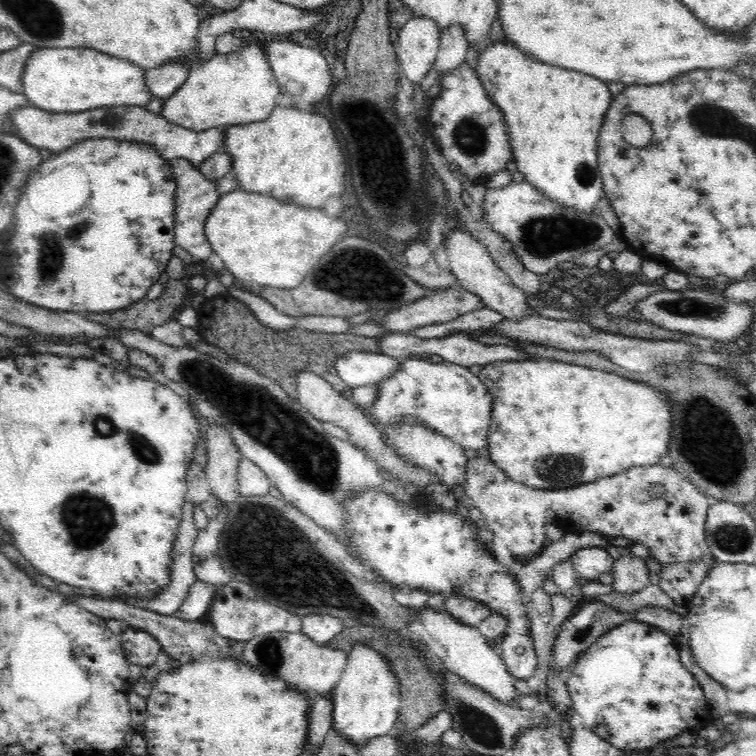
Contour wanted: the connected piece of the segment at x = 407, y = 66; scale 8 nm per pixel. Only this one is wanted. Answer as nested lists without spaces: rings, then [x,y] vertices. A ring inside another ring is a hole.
[[[412,16],[400,28],[395,53],[403,74],[414,85],[421,85],[424,76],[435,66],[440,32],[433,20],[423,16]]]

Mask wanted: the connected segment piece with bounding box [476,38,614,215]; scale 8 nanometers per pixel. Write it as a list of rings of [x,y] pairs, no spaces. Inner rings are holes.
[[[513,42],[491,43],[479,56],[477,73],[488,97],[502,111],[506,123],[508,140],[512,145],[513,162],[518,172],[524,176],[538,192],[556,204],[575,208],[580,213],[592,215],[598,200],[603,196],[603,182],[597,163],[598,137],[603,119],[610,108],[614,96],[608,85],[592,76],[556,68],[545,62],[526,58]]]

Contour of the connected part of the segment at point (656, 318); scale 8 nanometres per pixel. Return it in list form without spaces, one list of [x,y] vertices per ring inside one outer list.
[[[699,289],[658,291],[638,300],[633,308],[641,312],[642,318],[662,328],[695,334],[717,341],[736,341],[740,337],[744,338],[754,322],[754,311],[748,302],[726,300],[722,293],[717,291],[714,293],[706,293],[706,291]]]

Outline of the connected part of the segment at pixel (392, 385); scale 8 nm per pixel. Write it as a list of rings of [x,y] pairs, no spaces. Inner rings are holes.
[[[427,357],[422,360],[405,358],[392,376],[381,380],[375,386],[377,386],[378,398],[369,406],[364,406],[363,411],[379,428],[386,424],[398,426],[398,424],[402,424],[402,418],[413,416],[413,418],[417,418],[417,422],[429,426],[436,432],[441,432],[446,438],[459,444],[465,450],[472,448],[472,450],[478,451],[487,446],[492,420],[493,396],[479,376],[470,372],[468,368],[445,361],[442,364],[432,364]]]

